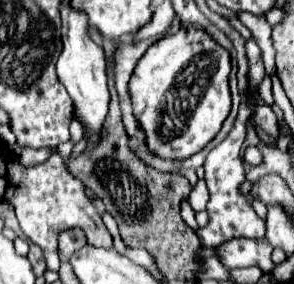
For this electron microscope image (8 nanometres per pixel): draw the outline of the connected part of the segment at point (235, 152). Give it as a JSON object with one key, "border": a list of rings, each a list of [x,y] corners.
{"border":[[[255,38],[247,40],[245,44],[247,50],[247,62],[249,62],[249,84],[247,84],[247,94],[241,100],[239,106],[239,114],[233,122],[231,132],[225,136],[225,140],[215,146],[207,158],[205,158],[205,182],[209,188],[209,204],[207,204],[207,214],[209,214],[209,222],[207,226],[199,228],[197,234],[201,238],[201,246],[203,248],[217,248],[233,238],[264,238],[266,234],[266,223],[263,218],[259,218],[253,210],[253,206],[245,200],[245,196],[241,194],[241,184],[245,182],[245,168],[243,168],[243,160],[241,160],[241,144],[245,140],[245,128],[247,128],[247,120],[253,114],[253,108],[257,104],[255,100],[255,92],[259,90],[263,78],[265,78],[265,68],[263,68],[263,58],[261,58],[261,50],[255,42]]]}

